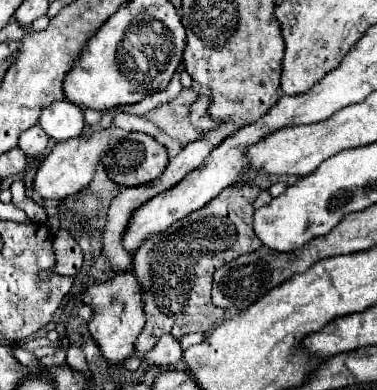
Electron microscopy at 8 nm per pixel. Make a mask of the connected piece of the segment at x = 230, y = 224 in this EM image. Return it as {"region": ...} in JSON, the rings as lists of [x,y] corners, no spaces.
{"region":[[[255,184],[229,186],[203,208],[175,222],[165,234],[149,238],[149,242],[135,252],[133,266],[137,280],[143,282],[143,294],[151,294],[151,306],[145,308],[147,322],[137,336],[139,340],[159,340],[163,334],[181,338],[191,332],[209,332],[223,320],[225,310],[211,302],[213,272],[261,248],[251,228],[253,202],[259,194],[261,188]]]}

